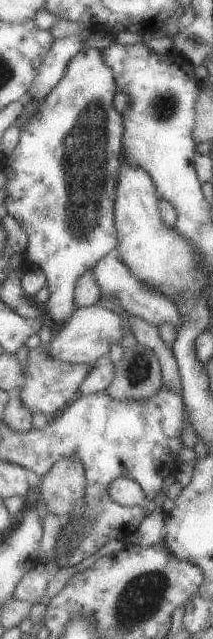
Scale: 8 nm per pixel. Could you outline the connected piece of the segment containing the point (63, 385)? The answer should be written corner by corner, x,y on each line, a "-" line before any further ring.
39,344
37,347
30,348
26,355
26,365
23,368
23,377
19,387
19,400
32,415
41,413
48,418
54,417
78,395
78,386
89,374
90,368
110,361
109,354
104,354
94,364
60,363
47,354
44,345

